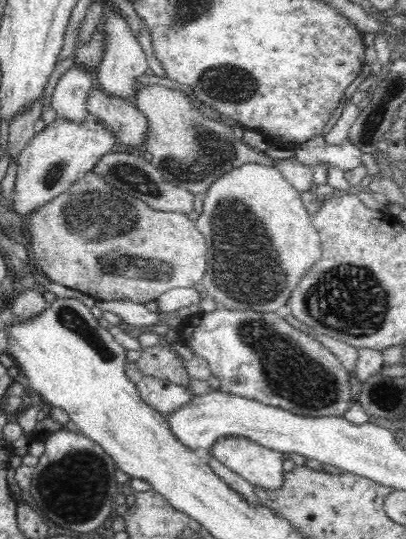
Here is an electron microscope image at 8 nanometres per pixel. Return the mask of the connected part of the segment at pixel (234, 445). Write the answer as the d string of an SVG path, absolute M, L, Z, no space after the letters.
M220 437L210 453L248 483L264 489L278 489L284 483L283 452L262 447L245 437Z

